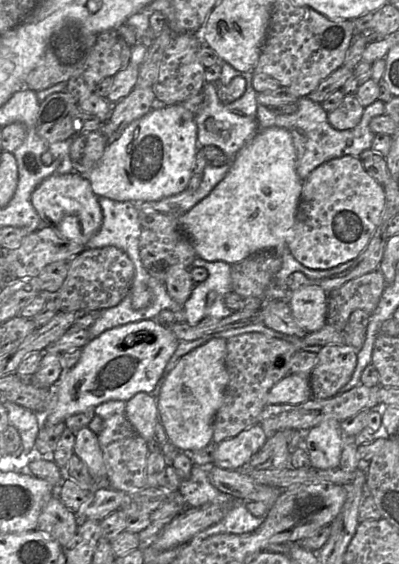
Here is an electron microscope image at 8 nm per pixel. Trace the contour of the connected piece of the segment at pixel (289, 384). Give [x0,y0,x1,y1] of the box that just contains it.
[267,374,311,405]

